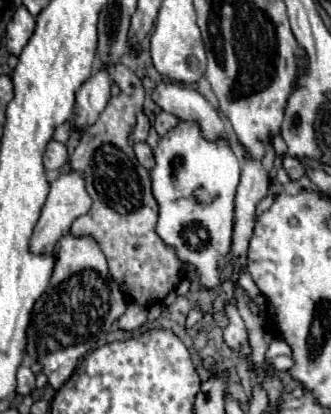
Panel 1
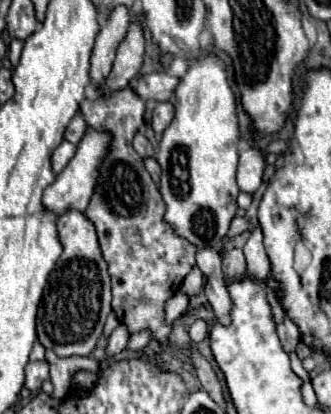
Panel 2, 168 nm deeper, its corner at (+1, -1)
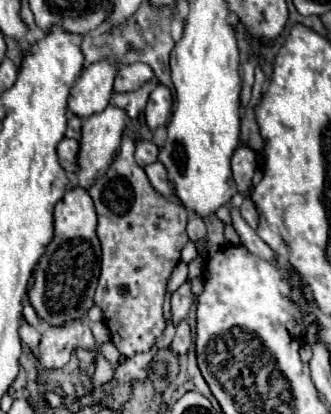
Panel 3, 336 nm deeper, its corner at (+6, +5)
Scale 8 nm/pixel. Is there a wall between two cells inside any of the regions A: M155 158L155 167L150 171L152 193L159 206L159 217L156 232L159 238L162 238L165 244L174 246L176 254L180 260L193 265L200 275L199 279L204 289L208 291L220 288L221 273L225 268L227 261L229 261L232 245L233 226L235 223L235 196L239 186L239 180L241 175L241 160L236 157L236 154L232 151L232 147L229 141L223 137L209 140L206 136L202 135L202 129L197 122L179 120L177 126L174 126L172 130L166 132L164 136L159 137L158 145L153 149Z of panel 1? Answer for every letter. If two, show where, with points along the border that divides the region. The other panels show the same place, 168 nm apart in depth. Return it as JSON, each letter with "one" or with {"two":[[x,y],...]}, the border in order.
{"A":"one"}

